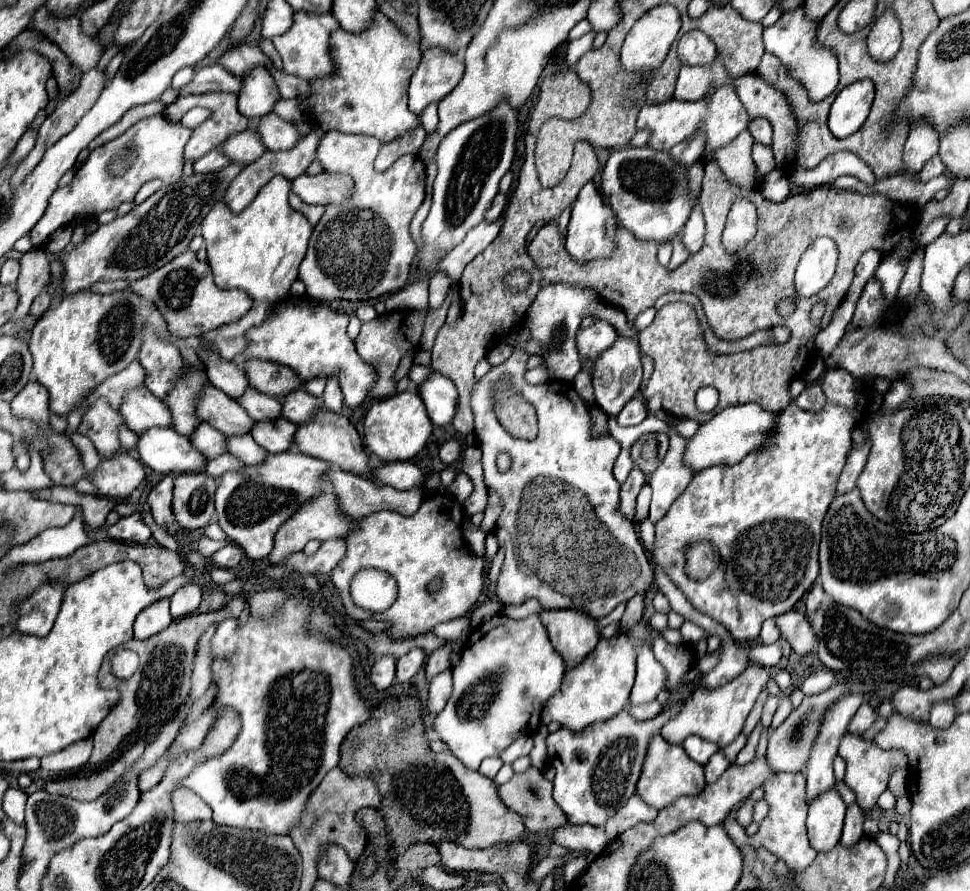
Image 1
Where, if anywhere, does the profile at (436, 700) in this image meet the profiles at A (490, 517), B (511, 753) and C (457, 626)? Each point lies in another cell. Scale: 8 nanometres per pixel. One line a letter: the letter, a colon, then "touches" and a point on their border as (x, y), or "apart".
A: apart
B: apart
C: apart

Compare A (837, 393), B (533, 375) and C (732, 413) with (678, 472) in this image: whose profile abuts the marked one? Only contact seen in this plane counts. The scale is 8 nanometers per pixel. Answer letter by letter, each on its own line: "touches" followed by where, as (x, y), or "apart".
A: touches (675, 499)
B: apart
C: touches (682, 458)

